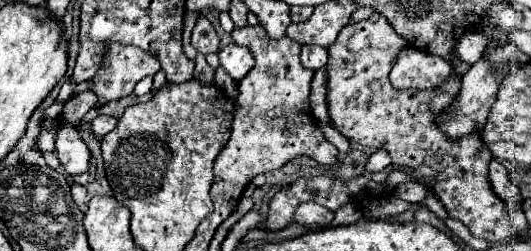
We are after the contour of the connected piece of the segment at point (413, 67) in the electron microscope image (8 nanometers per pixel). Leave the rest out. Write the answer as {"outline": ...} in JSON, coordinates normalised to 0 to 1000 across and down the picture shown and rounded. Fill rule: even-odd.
{"outline":[[[765,179],[742,235],[734,323],[746,355],[810,355],[836,331],[851,291],[851,259],[832,227]]]}

